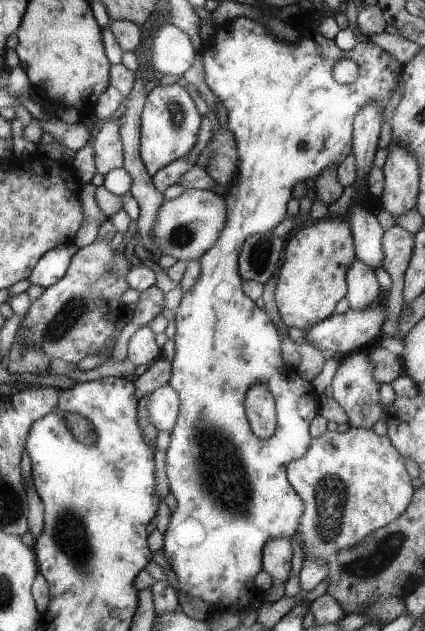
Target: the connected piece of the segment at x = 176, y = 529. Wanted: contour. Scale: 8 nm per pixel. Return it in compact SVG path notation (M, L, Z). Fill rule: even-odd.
M244 16L233 18L224 29L216 30L215 34L205 42L202 48L202 64L204 67L204 80L209 86L209 89L215 94L218 101L226 107L228 111L228 129L234 135L237 151L239 152L238 176L233 181L231 188L228 189L230 194L225 198L227 204L227 222L223 226L222 232L218 240L209 248L200 258L201 276L198 282L191 290L182 295L178 308L174 311L176 314L177 333L175 336L175 356L171 362L171 377L169 385L173 389L177 389L180 394L181 408L180 418L177 419L176 426L171 430L171 441L166 453L166 472L169 480L169 492L175 496L177 500L176 510L171 515L170 522L166 532L163 534L164 556L170 563L171 569L174 570L178 578L177 591L194 598L204 600L210 606L212 614L221 615L224 612L230 614L242 615L255 604L255 599L258 596L258 591L255 588L254 577L262 568L262 553L263 546L271 538L276 537L292 537L298 530L300 517L303 515L305 504L298 493L292 488L288 482L286 467L289 462L302 458L309 449L311 443L310 433L308 428L310 422L316 418L319 411L319 396L311 382L304 380L297 369L290 368L282 358L281 336L277 331L276 325L272 319L266 314L264 309L259 308L255 301L246 294L243 288L243 277L239 268L239 256L245 240L256 233L265 233L276 228L282 220L288 215L286 214L286 204L292 198L292 190L298 182L312 182L318 180L325 168L336 167L346 157L351 154L353 145L353 122L354 117L359 113L359 110L375 101L382 109L388 106L390 98L394 91L399 88L400 75L403 64L398 62L396 58L382 49L378 44L368 42L358 42L349 51L341 50L334 39L327 39L318 30L317 25L298 24L300 31L299 39L295 43L287 43L284 40L278 39L266 25L266 21L254 20ZM339 60L353 60L359 68L359 75L354 82L350 84L339 83L333 75L334 65ZM263 383L269 390L273 390L275 395L275 411L277 412L277 427L275 433L268 440L260 440L252 431L245 413L245 398L246 393L251 386Z

